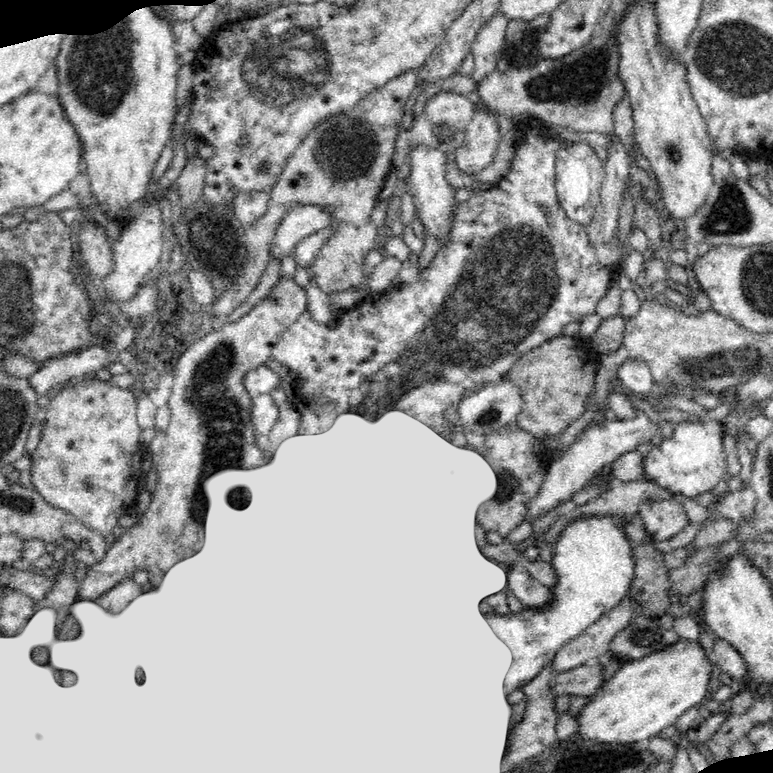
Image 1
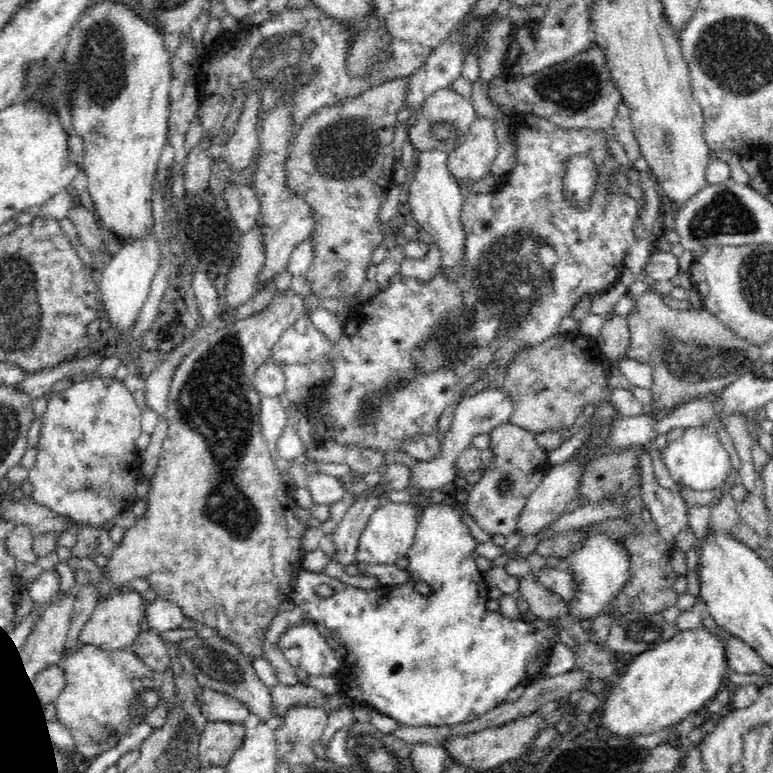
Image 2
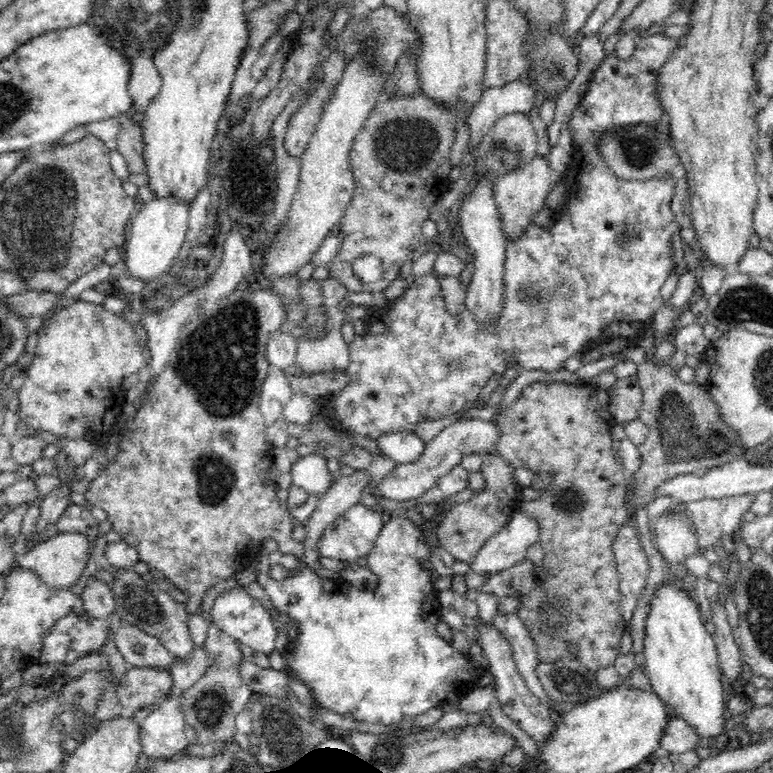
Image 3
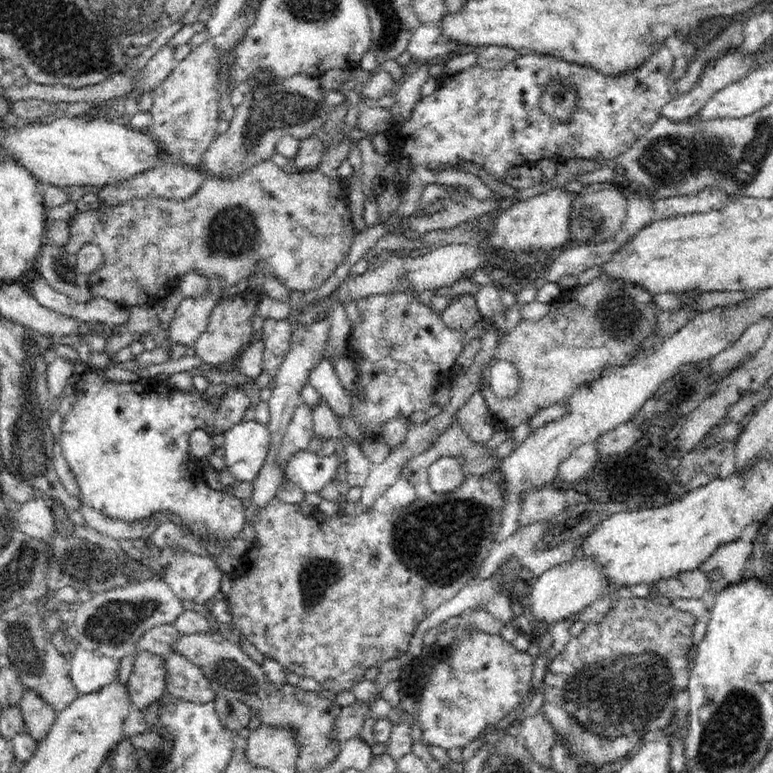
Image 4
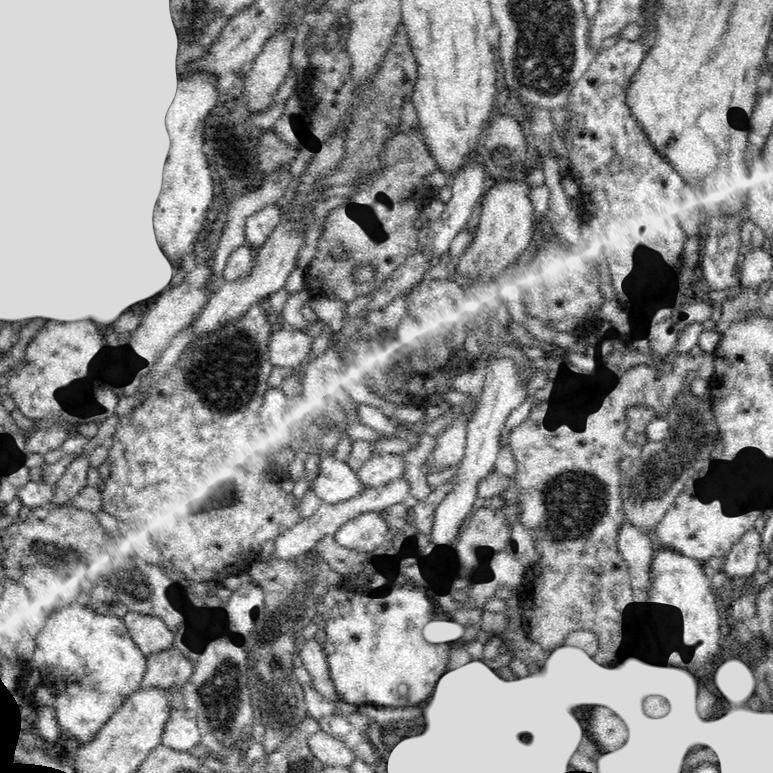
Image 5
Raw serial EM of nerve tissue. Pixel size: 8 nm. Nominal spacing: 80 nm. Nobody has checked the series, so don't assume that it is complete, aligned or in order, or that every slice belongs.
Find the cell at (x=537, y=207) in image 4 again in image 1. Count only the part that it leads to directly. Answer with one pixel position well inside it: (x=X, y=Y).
(x=483, y=138)

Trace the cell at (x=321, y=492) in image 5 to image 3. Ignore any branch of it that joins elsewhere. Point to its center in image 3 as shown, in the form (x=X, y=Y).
(x=311, y=474)

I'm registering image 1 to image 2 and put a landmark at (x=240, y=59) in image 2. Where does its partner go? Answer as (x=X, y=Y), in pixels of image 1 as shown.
(x=243, y=58)

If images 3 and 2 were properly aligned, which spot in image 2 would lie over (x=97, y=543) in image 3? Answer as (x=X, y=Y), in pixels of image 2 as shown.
(x=144, y=608)

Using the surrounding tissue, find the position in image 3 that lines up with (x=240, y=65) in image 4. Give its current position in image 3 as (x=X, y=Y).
(x=731, y=462)

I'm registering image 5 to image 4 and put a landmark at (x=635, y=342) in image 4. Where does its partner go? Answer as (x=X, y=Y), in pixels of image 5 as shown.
(x=372, y=137)

